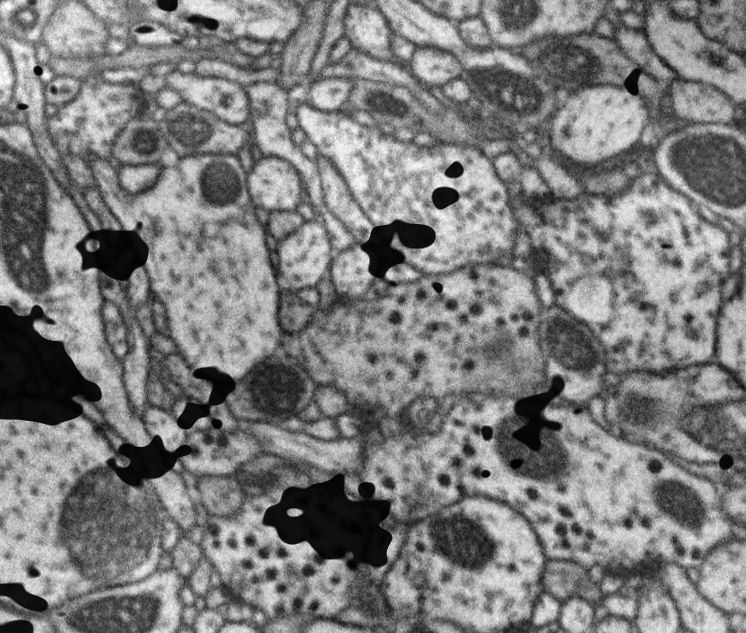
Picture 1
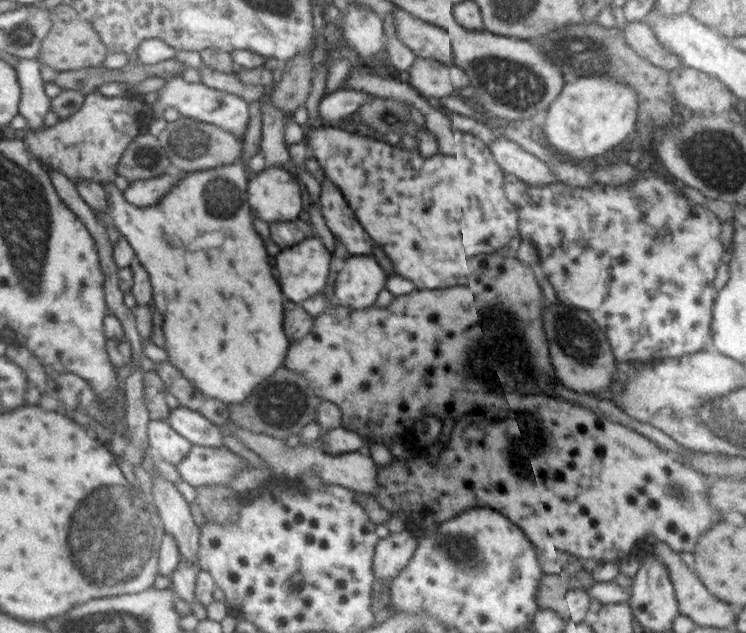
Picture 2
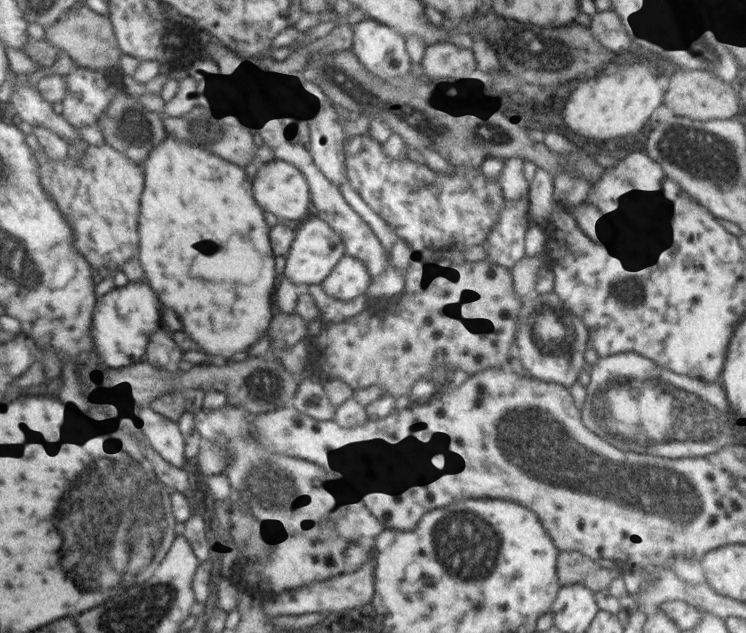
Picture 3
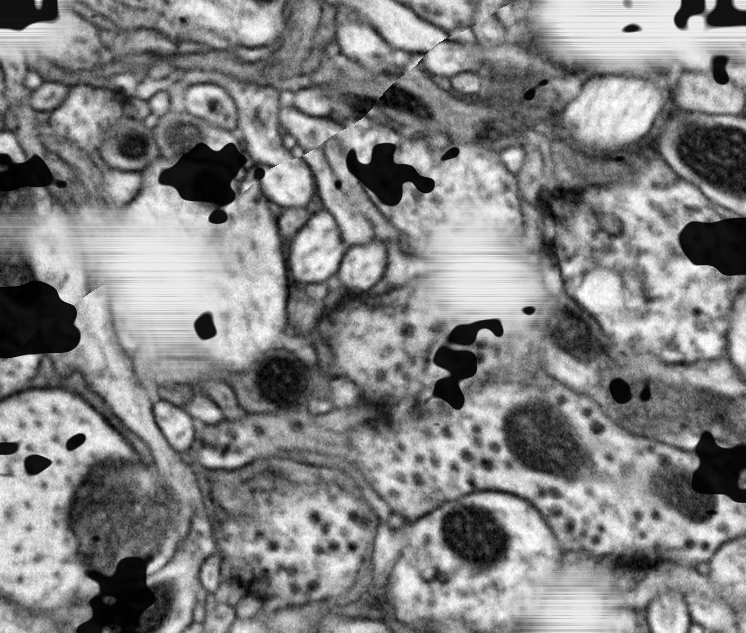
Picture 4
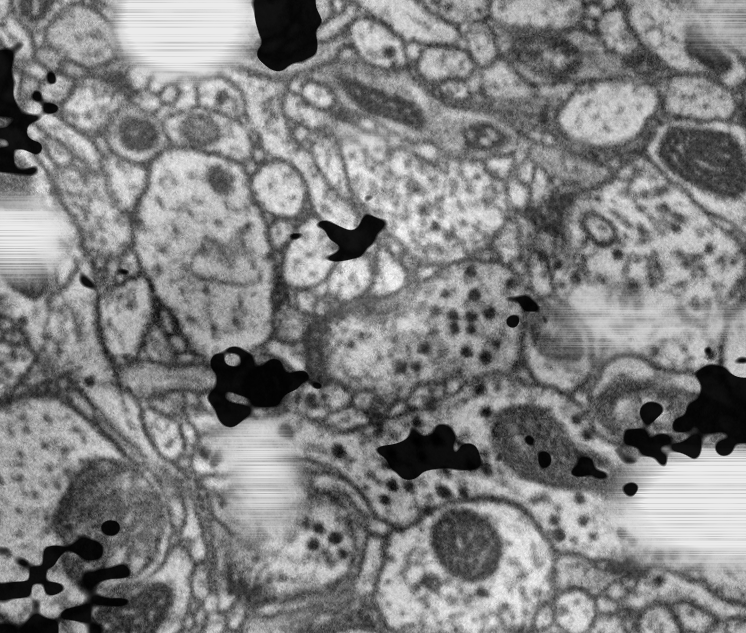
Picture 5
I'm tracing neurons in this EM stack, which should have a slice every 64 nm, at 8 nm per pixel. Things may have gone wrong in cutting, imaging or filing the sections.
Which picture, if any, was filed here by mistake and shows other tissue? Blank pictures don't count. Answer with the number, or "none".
none

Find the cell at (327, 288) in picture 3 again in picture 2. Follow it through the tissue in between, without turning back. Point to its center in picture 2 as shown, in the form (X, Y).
(359, 281)

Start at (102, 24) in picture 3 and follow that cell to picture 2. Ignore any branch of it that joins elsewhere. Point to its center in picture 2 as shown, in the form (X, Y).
(73, 44)

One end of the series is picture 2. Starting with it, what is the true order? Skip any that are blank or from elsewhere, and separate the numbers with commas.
2, 1, 4, 5, 3

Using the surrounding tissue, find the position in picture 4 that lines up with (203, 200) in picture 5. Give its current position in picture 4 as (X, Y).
(193, 207)

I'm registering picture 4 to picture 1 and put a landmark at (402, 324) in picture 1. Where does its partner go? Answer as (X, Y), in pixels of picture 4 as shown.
(412, 317)

